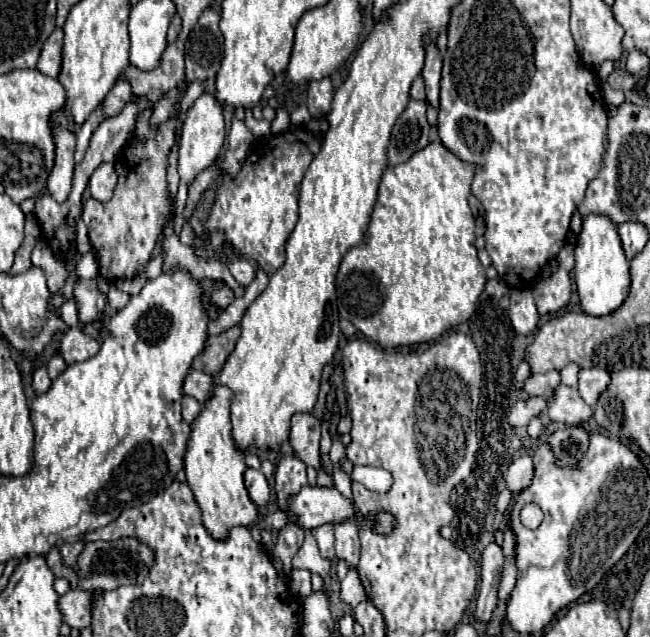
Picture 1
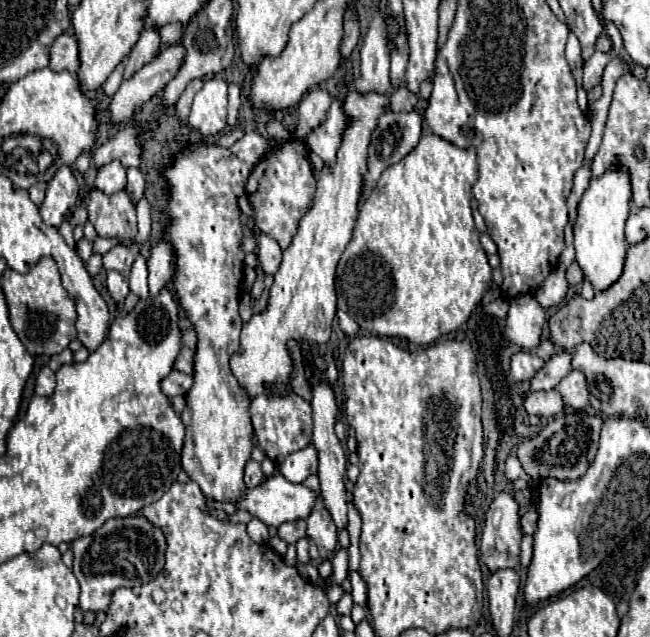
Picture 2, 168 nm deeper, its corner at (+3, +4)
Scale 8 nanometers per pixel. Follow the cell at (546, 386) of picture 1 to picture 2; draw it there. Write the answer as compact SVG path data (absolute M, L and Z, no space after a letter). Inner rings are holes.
M516 352L510 360L510 376L516 382L528 382L544 366L544 360L530 352Z

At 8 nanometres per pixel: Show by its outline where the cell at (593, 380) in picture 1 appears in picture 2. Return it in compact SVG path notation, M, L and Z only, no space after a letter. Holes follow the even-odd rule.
M572 370L564 380L560 380L556 390L562 396L564 404L574 410L582 410L588 404L588 388L580 370Z

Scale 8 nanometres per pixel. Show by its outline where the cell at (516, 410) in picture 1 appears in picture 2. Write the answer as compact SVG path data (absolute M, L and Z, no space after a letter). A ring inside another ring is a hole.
M558 350L550 356L550 360L546 360L544 368L536 372L536 376L530 380L530 392L536 390L552 390L570 370L572 362L572 352L568 350Z

